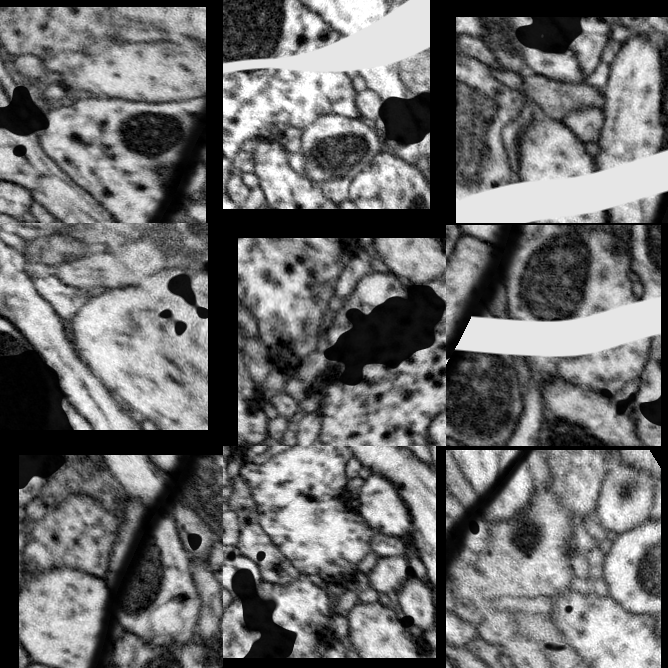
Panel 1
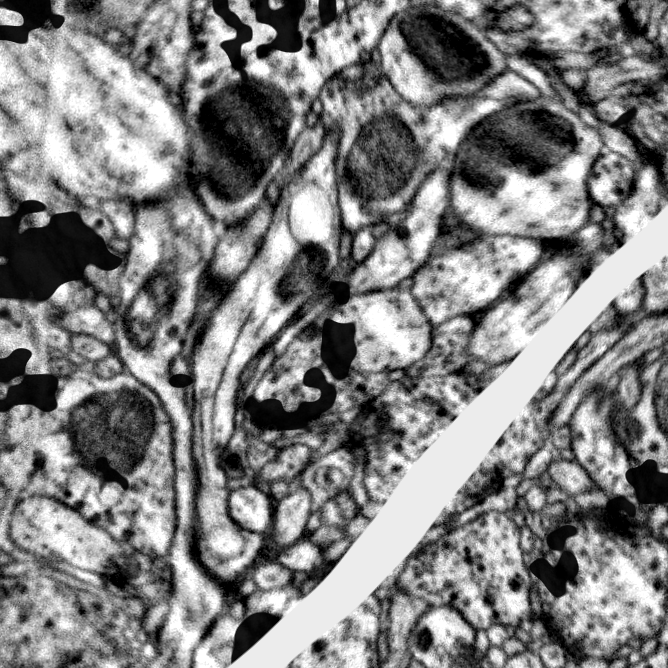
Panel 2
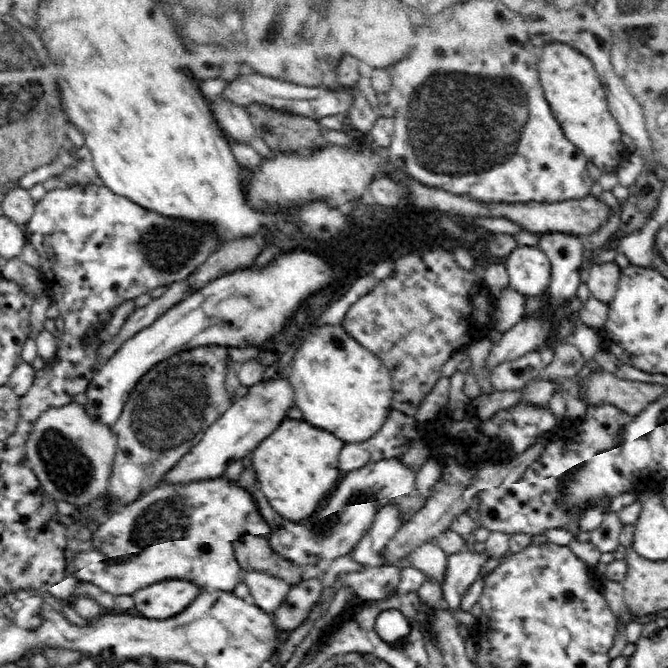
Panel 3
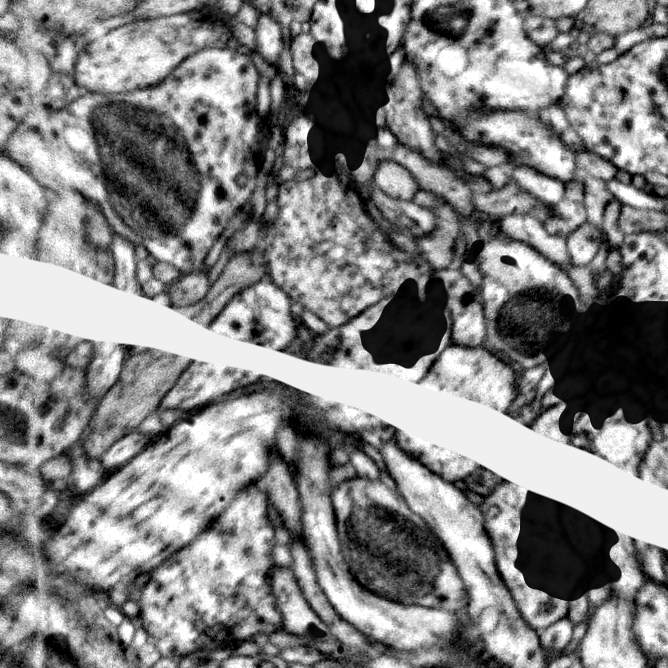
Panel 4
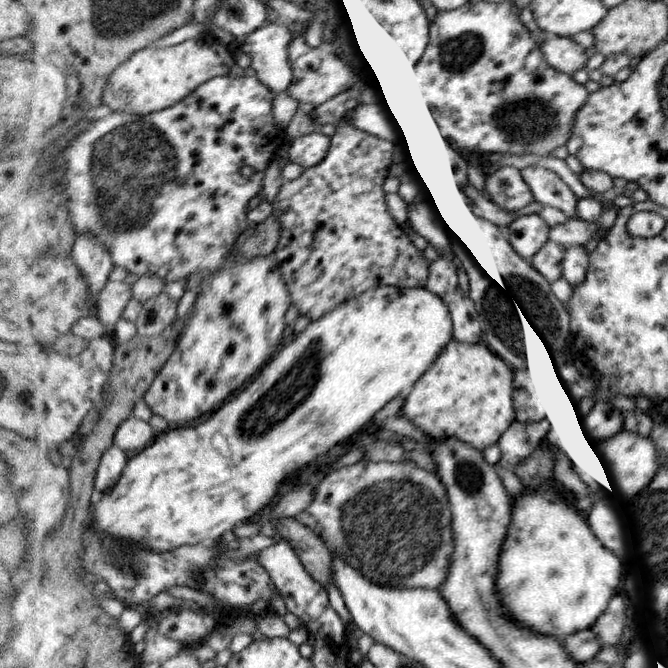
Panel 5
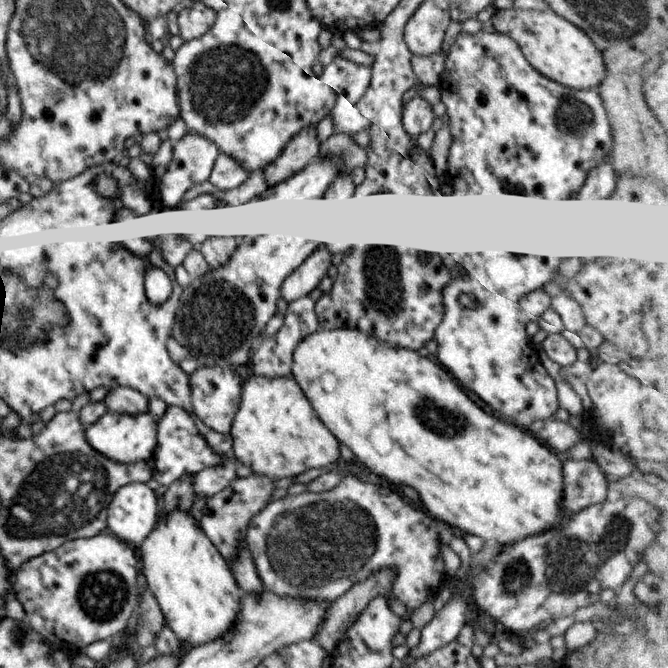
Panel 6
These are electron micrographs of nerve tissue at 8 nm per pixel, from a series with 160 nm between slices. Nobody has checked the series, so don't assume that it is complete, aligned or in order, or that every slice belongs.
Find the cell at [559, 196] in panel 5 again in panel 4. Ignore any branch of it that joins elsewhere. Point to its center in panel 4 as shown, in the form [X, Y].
[524, 135]

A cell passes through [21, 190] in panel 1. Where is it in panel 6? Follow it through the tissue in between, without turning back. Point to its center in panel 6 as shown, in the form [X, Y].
[418, 118]

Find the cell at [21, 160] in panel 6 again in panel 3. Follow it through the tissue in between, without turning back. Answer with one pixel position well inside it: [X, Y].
[542, 626]

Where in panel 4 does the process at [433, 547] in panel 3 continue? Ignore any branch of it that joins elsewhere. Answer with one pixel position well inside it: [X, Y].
[582, 243]

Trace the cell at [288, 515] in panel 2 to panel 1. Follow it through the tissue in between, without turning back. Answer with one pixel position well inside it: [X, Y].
[419, 605]

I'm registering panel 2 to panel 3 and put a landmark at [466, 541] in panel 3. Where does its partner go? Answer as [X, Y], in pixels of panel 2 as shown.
[535, 498]

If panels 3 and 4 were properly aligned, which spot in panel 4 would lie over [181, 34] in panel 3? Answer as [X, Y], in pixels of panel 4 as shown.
[8, 509]

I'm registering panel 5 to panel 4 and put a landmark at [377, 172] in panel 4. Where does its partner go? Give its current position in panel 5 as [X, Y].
[388, 164]

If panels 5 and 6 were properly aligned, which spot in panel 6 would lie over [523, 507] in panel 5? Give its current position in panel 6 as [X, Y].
[215, 502]

